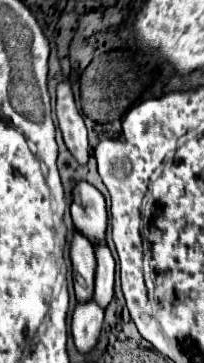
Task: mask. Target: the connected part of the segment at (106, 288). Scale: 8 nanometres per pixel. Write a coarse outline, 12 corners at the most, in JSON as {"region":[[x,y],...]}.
{"region":[[106,242],[94,244],[94,298],[104,308],[114,294],[114,258]]}

